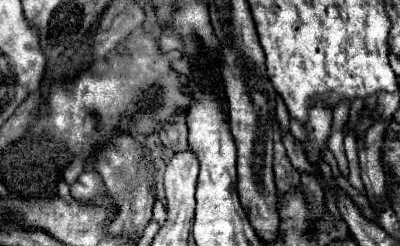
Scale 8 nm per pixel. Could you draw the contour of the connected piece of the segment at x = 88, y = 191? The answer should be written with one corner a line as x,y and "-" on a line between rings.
82,172
80,178
70,186
70,194
80,202
94,200
104,190
104,182
98,172

